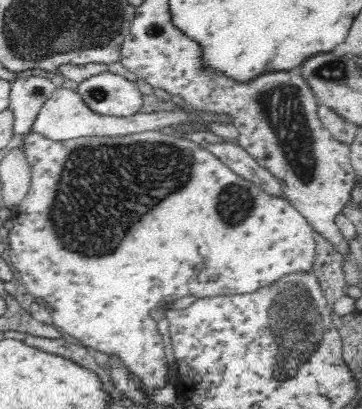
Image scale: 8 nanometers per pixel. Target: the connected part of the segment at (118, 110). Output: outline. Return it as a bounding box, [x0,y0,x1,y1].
[77,70,142,118]

